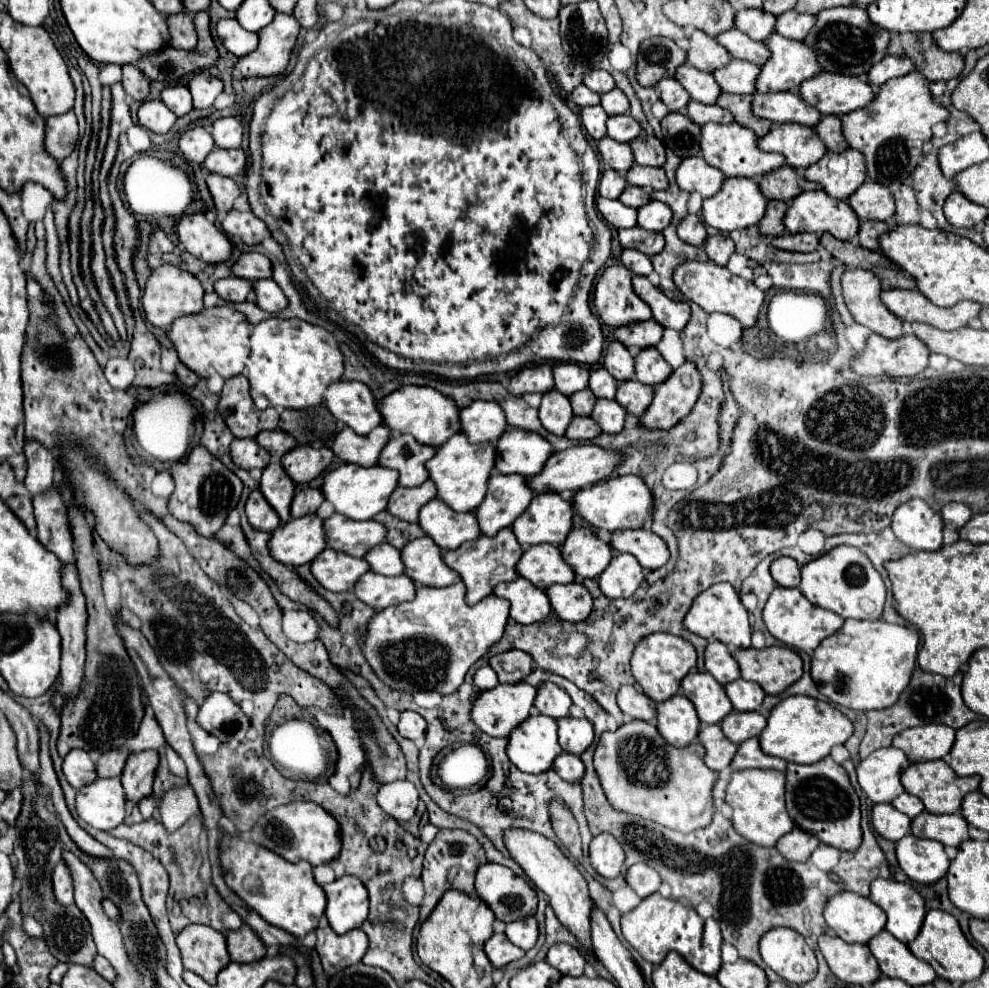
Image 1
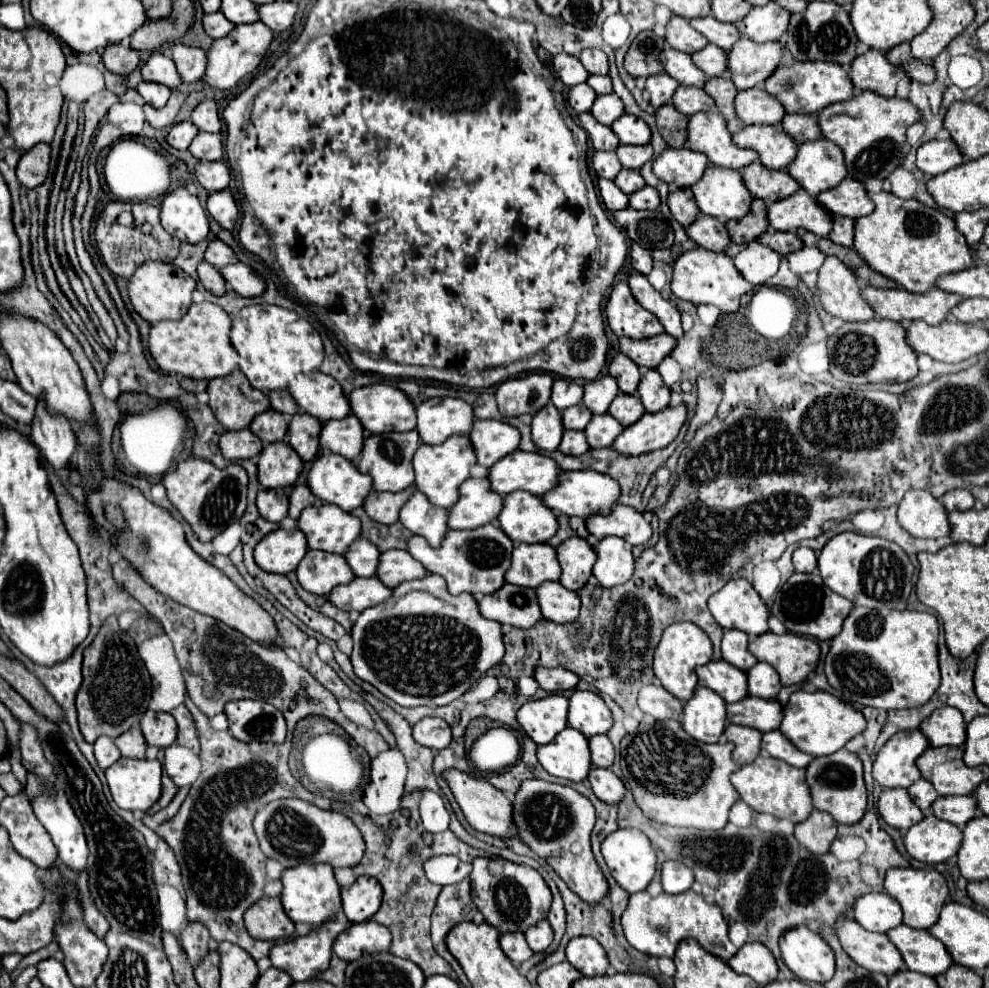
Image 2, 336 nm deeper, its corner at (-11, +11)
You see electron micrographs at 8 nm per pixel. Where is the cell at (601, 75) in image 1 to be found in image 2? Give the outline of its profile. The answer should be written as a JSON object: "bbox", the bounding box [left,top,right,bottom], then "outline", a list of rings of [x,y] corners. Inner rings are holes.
{"bbox":[579,50,609,74],"outline":[[[583,50],[579,60],[589,74],[607,74],[609,72],[607,54],[603,50]]]}

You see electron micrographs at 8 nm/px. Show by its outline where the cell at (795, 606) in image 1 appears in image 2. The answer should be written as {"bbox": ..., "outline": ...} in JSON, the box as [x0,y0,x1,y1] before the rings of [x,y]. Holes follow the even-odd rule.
{"bbox":[771,572,853,640],"outline":[[[813,572],[813,574],[793,574],[785,582],[785,586],[777,592],[771,612],[793,634],[811,636],[811,638],[819,638],[819,640],[831,640],[831,638],[835,638],[835,634],[841,632],[841,624],[847,618],[847,614],[851,612],[851,606],[853,604],[847,598],[831,592],[823,584],[821,576],[817,572]]]}

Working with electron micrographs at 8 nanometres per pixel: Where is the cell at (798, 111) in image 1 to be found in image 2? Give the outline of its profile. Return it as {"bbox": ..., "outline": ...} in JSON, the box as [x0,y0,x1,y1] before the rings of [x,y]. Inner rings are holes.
{"bbox":[735,86,785,126],"outline":[[[763,86],[739,92],[735,96],[735,114],[745,126],[779,124],[779,120],[785,116],[781,104],[777,100],[771,100],[771,96],[763,92]]]}

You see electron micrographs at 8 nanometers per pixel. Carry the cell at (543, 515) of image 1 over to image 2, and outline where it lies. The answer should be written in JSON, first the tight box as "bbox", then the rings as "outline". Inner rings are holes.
{"bbox":[497,492,559,544],"outline":[[[529,492],[507,494],[497,522],[513,544],[547,542],[559,528],[555,514],[541,502],[539,496]]]}

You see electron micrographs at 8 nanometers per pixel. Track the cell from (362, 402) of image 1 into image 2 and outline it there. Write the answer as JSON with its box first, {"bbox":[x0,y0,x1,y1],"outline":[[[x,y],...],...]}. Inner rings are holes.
{"bbox":[287,372,351,422],"outline":[[[321,372],[305,374],[299,380],[291,382],[287,390],[301,412],[311,414],[321,422],[349,416],[351,406],[347,404],[341,386],[327,374]]]}

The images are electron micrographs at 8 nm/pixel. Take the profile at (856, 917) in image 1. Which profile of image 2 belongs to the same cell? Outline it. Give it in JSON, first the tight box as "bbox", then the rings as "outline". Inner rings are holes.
{"bbox":[855,892,903,932],"outline":[[[869,892],[855,902],[855,920],[869,932],[889,932],[903,922],[897,900],[885,892]]]}

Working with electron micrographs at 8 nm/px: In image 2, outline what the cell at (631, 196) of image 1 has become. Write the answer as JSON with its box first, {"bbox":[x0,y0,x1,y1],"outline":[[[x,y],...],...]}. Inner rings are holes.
{"bbox":[613,168,645,196],"outline":[[[623,168],[613,182],[615,182],[617,188],[621,188],[627,196],[645,186],[645,180],[639,176],[639,172],[637,172],[637,170],[627,170],[627,168]]]}

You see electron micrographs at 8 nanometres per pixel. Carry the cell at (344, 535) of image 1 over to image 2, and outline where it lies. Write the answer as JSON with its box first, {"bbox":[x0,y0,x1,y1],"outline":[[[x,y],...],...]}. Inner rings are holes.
{"bbox":[297,504,359,554],"outline":[[[331,504],[305,508],[297,520],[297,528],[305,534],[309,550],[333,554],[343,554],[359,536],[359,520]]]}

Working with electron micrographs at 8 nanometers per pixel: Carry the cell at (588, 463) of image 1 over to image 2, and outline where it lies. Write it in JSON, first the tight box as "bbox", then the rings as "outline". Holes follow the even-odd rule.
{"bbox":[489,450,559,496],"outline":[[[515,450],[503,456],[489,468],[489,486],[491,492],[499,492],[501,496],[525,490],[533,496],[543,496],[543,492],[551,490],[555,484],[555,476],[559,468],[551,458],[545,458],[535,452]]]}

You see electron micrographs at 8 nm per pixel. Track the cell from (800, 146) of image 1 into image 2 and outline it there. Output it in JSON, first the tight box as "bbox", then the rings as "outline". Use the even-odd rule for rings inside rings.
{"bbox":[733,126,797,170],"outline":[[[745,126],[739,134],[733,134],[733,144],[755,150],[769,170],[785,170],[797,154],[795,140],[779,126]]]}

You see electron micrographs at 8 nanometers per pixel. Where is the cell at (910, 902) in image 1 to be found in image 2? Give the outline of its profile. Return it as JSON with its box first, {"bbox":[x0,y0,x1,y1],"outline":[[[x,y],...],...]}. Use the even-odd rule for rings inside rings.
{"bbox":[885,868,949,930],"outline":[[[893,868],[885,874],[885,890],[901,904],[903,916],[905,916],[903,922],[911,928],[921,928],[921,930],[927,930],[937,922],[941,906],[947,902],[947,896],[949,896],[947,880],[935,868],[921,868],[921,870],[917,870],[917,868]]]}

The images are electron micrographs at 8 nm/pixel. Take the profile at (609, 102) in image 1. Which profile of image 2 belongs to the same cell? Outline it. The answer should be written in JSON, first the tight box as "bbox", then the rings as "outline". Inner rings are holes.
{"bbox":[587,76,613,94],"outline":[[[589,76],[587,84],[597,92],[597,94],[611,94],[613,86],[611,86],[611,78],[609,76]]]}

